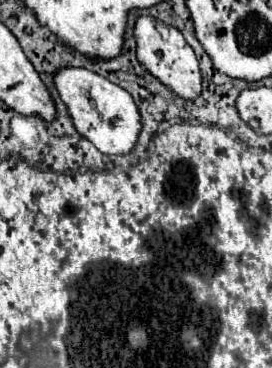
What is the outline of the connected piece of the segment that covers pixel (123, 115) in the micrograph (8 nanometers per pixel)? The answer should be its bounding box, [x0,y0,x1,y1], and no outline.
[55,68,143,154]

